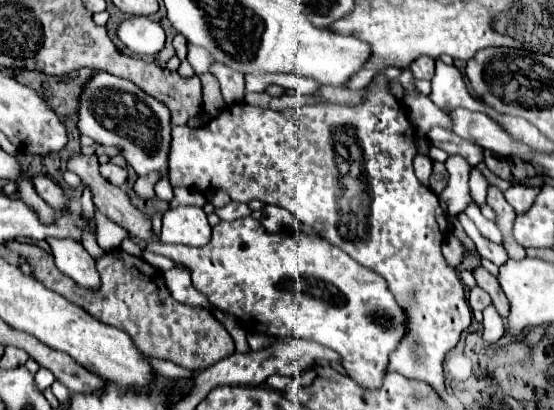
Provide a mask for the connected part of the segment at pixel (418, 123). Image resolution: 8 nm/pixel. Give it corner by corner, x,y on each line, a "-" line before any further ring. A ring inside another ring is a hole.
404,68
404,72
400,74
398,80
406,90
404,106
408,110
410,120
418,128
418,132
422,136
426,136
428,130
434,128
434,126
440,126
440,128
448,130
448,118
444,118
444,112
440,108
436,108
428,96
420,96
414,90
414,76
412,76
412,72
408,68

